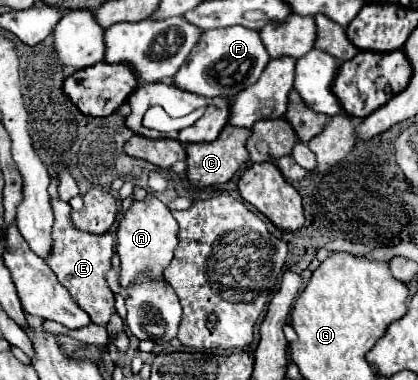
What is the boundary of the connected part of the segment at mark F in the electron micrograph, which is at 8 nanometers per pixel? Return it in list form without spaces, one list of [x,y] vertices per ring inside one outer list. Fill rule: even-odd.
[[[226,27],[204,31],[190,51],[186,63],[174,75],[174,87],[202,97],[224,97],[232,101],[242,89],[256,83],[270,57],[260,41],[258,31],[246,27]]]

